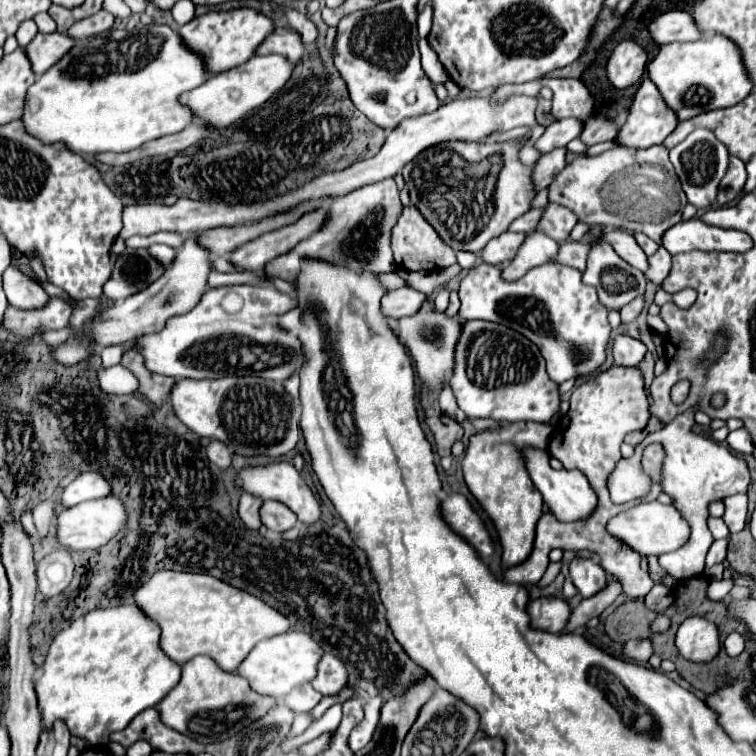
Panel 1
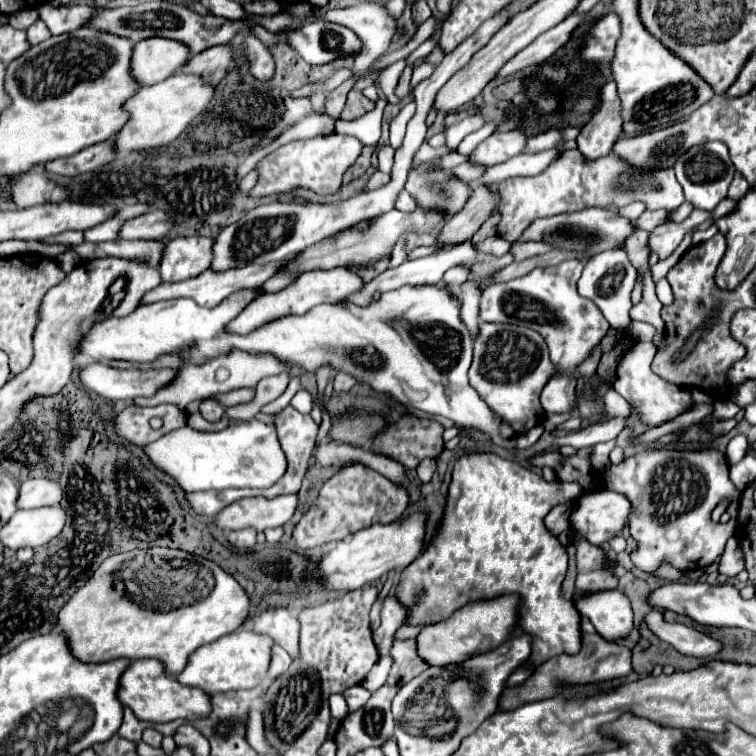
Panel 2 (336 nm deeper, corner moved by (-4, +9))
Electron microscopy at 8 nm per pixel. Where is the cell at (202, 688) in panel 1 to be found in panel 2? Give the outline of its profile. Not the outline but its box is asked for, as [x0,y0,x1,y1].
[117,660,209,724]

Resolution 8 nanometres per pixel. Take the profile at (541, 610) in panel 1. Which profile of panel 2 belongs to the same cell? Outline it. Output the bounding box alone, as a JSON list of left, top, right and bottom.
[417,596,519,666]

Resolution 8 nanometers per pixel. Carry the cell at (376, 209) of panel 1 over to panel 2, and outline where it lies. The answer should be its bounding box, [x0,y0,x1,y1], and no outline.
[141,262,285,308]

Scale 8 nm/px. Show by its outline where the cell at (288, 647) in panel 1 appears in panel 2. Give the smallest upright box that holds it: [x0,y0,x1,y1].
[175,630,273,694]

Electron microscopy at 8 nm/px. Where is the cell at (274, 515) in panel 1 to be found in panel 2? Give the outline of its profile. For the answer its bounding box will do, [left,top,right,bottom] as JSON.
[215,494,297,532]

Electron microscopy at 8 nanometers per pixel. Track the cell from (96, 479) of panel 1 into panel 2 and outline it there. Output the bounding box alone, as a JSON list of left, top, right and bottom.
[17,478,63,508]

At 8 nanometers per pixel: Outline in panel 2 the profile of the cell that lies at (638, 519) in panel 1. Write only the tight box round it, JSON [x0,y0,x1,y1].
[569,490,629,544]

